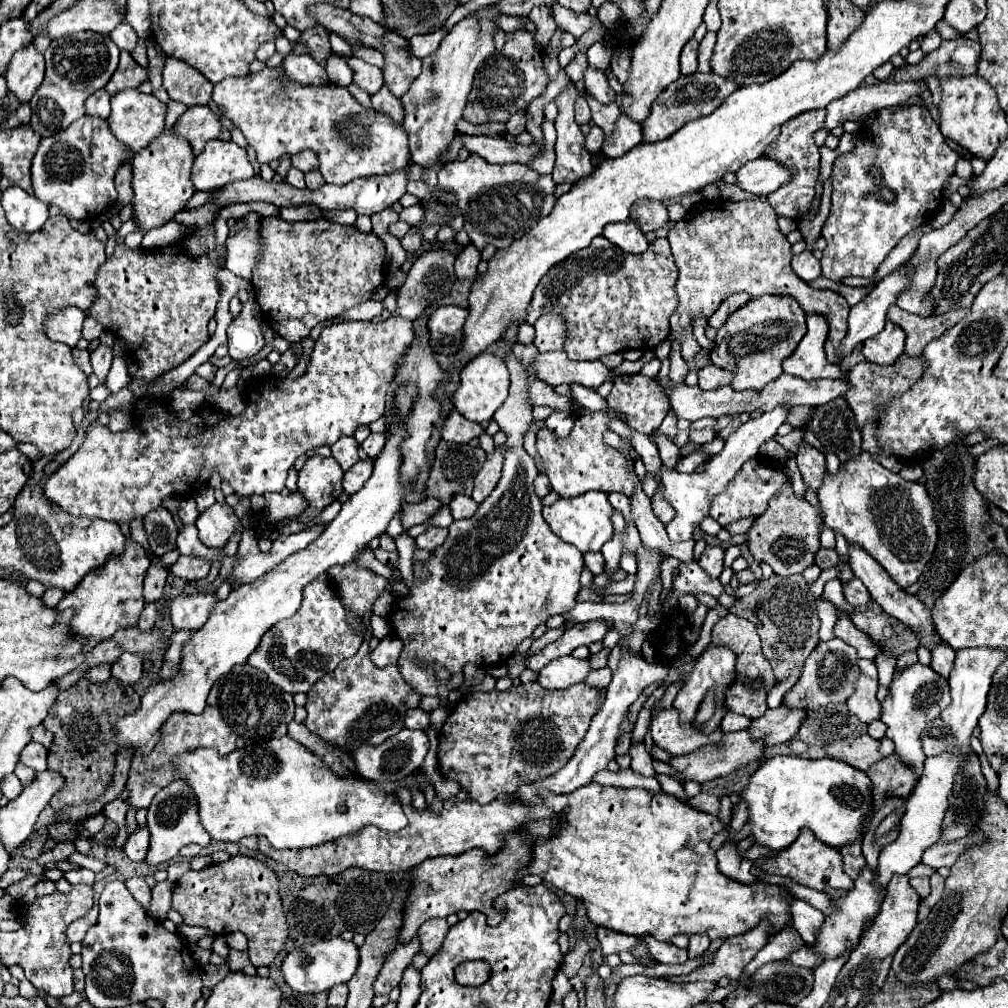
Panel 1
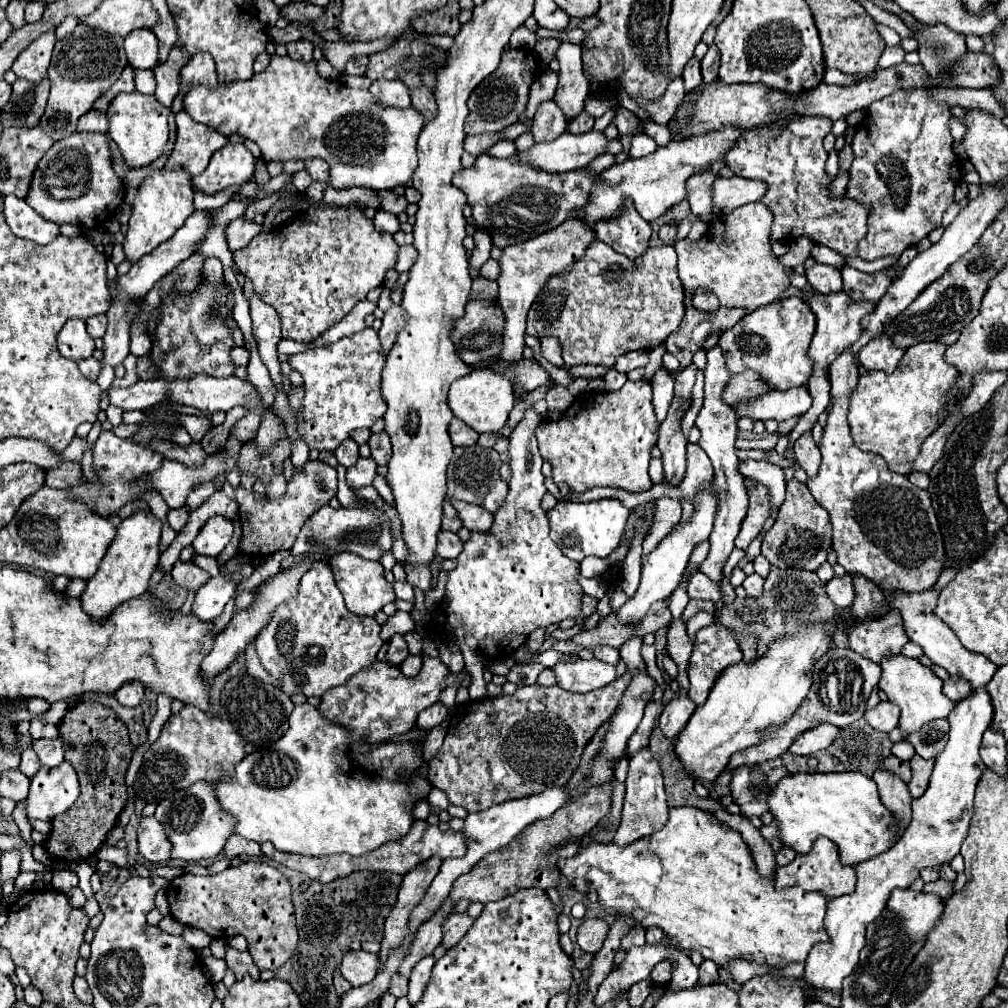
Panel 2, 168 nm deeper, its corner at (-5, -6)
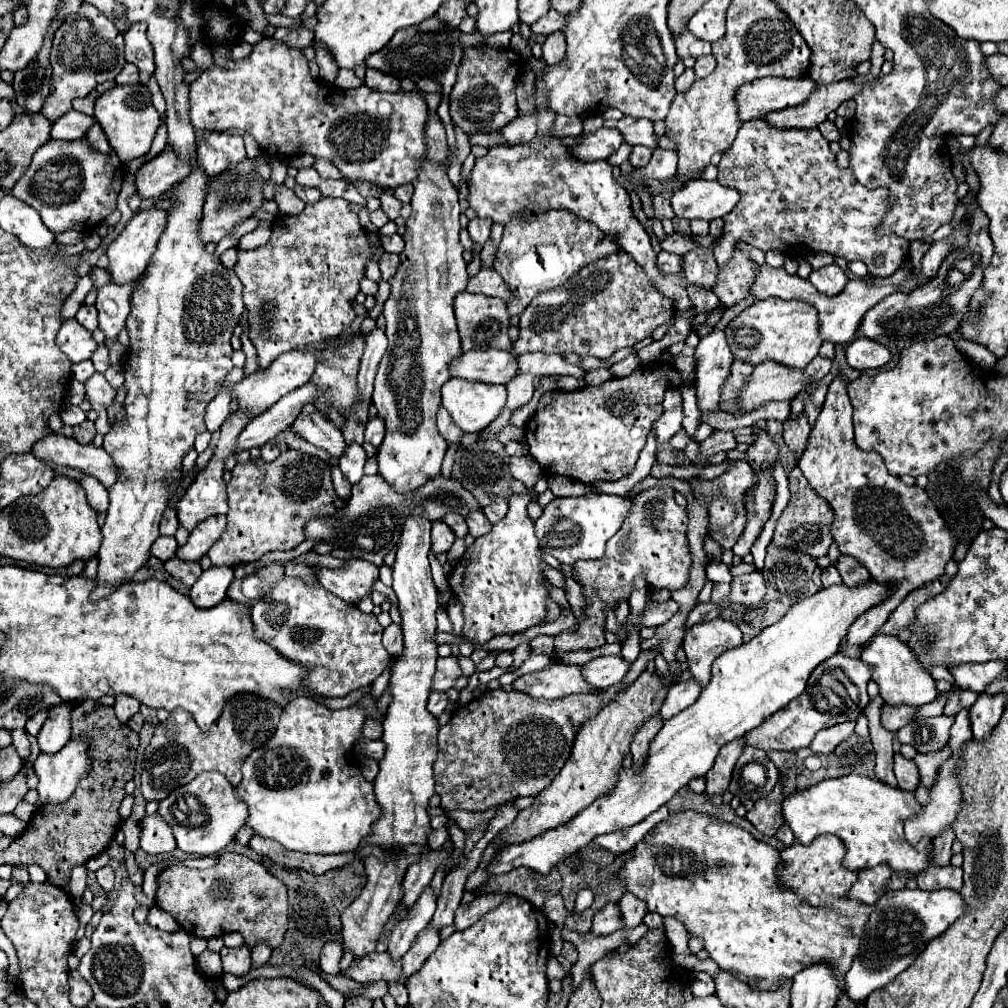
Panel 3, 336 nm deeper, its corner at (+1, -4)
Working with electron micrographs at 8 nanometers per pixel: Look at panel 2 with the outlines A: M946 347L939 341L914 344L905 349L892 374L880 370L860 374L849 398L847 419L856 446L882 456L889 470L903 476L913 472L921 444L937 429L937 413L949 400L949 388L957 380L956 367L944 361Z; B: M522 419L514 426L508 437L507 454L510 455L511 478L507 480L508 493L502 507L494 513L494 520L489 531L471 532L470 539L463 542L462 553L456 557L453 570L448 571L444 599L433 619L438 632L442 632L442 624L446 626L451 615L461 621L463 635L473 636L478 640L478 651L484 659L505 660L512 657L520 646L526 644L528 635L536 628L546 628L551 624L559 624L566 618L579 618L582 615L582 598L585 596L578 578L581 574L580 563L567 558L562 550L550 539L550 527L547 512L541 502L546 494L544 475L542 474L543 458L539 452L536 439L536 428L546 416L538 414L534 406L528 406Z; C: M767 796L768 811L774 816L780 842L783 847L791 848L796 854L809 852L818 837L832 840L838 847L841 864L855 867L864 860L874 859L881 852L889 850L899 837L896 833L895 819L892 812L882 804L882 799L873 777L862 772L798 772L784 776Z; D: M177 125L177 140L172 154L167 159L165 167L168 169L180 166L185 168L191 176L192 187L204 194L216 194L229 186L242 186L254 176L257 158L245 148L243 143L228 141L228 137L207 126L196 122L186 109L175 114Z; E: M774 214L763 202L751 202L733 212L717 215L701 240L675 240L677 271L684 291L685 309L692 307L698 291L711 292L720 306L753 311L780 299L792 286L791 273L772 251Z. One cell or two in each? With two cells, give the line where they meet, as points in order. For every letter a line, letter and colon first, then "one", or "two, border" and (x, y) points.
A: one
B: one
C: one
D: two, border (228, 143), (220, 147), (209, 158), (207, 165), (200, 173), (191, 177)
E: one

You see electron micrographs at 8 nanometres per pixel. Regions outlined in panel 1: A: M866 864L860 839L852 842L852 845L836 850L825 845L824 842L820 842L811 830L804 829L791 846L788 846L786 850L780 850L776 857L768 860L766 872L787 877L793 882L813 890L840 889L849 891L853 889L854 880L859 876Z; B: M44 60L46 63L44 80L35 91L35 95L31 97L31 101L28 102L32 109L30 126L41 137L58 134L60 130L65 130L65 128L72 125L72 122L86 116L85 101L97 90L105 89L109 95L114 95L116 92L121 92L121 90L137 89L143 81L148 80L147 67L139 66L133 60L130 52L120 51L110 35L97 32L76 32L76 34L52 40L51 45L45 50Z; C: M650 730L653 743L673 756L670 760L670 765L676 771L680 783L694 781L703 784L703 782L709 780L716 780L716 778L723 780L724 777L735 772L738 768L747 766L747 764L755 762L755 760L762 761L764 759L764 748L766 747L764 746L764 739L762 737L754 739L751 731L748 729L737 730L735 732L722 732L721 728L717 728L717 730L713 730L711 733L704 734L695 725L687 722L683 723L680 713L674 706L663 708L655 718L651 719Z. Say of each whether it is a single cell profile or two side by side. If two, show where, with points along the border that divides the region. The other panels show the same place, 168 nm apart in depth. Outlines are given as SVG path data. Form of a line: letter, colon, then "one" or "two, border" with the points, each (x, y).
A: two, border (838, 850), (842, 857), (842, 868), (853, 880)
B: two, border (120, 51), (116, 70), (104, 88)
C: two, border (723, 732), (716, 744), (701, 745), (689, 753), (673, 757)

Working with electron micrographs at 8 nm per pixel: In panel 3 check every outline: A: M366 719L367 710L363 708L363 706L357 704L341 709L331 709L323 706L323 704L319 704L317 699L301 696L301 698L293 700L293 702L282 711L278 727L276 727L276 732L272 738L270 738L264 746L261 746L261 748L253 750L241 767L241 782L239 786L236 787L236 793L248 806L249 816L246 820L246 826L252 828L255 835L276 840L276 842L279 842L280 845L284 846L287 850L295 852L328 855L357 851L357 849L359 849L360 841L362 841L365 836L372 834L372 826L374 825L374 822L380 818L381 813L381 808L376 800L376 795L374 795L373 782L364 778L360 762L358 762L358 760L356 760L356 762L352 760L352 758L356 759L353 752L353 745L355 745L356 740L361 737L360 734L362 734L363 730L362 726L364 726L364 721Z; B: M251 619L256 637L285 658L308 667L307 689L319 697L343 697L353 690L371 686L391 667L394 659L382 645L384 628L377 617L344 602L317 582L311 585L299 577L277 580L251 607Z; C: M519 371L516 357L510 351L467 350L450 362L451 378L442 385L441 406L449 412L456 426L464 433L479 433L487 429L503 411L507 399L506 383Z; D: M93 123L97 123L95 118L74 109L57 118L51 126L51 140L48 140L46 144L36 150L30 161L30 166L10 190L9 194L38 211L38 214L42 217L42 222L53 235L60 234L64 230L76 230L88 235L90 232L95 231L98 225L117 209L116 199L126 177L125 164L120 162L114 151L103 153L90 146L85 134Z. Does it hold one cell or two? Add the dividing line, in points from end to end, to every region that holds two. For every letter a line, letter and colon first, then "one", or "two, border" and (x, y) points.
A: one
B: one
C: two, border (451, 377), (457, 376), (474, 381), (504, 385)
D: two, border (84, 137), (77, 137), (71, 140), (51, 139)

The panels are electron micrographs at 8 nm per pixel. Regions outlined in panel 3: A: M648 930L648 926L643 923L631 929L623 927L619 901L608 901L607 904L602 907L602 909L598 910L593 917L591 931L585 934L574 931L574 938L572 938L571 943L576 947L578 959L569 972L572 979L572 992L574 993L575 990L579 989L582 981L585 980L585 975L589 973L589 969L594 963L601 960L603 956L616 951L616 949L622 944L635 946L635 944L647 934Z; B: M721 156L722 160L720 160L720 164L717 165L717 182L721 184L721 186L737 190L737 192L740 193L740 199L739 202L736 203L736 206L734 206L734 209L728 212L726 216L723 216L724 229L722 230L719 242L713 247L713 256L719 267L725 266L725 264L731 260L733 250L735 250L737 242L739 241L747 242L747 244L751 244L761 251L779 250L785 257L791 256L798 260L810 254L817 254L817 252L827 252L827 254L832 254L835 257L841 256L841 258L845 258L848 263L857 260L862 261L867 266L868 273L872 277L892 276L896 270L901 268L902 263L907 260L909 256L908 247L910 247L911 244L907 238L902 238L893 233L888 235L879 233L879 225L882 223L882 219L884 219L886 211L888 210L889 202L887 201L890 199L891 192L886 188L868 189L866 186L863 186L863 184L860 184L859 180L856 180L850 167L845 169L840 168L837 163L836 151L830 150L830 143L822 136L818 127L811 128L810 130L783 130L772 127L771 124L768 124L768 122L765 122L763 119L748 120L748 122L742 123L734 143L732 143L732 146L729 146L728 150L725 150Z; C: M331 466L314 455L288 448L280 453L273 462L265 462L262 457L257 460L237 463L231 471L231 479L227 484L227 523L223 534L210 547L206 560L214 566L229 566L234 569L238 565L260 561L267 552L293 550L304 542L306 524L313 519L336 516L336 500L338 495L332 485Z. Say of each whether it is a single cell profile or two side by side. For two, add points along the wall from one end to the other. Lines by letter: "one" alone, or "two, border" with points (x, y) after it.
A: two, border (622, 926), (620, 929), (605, 935), (598, 935), (590, 931)
B: one
C: one

